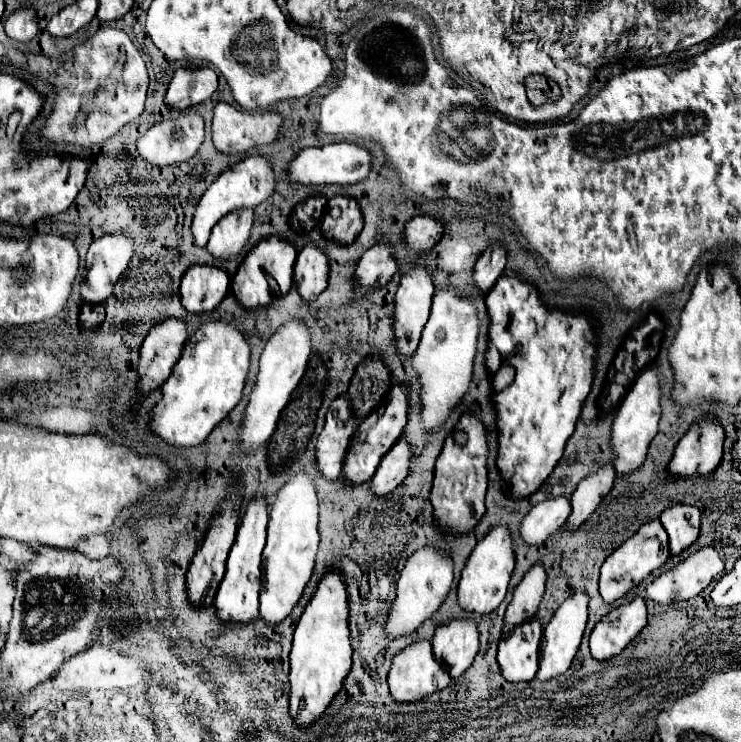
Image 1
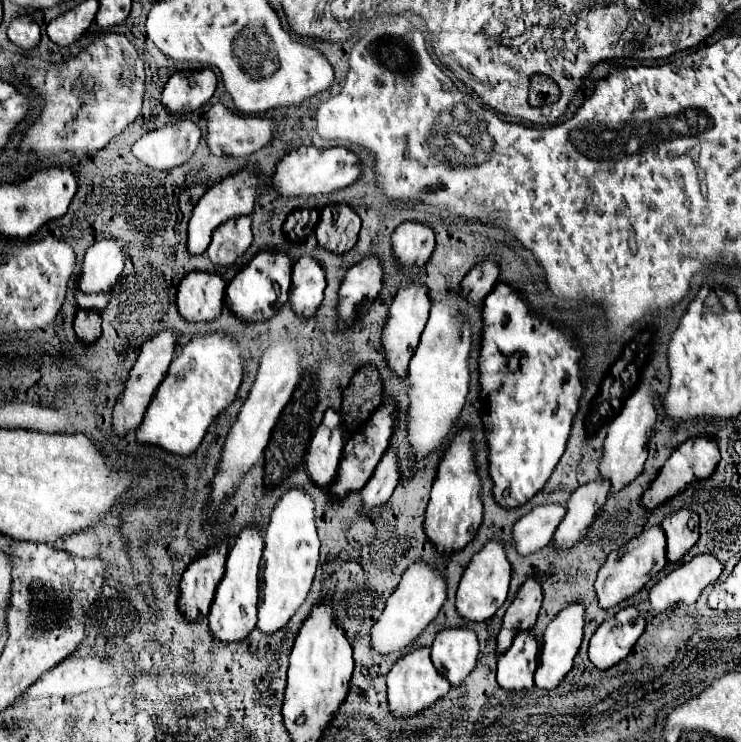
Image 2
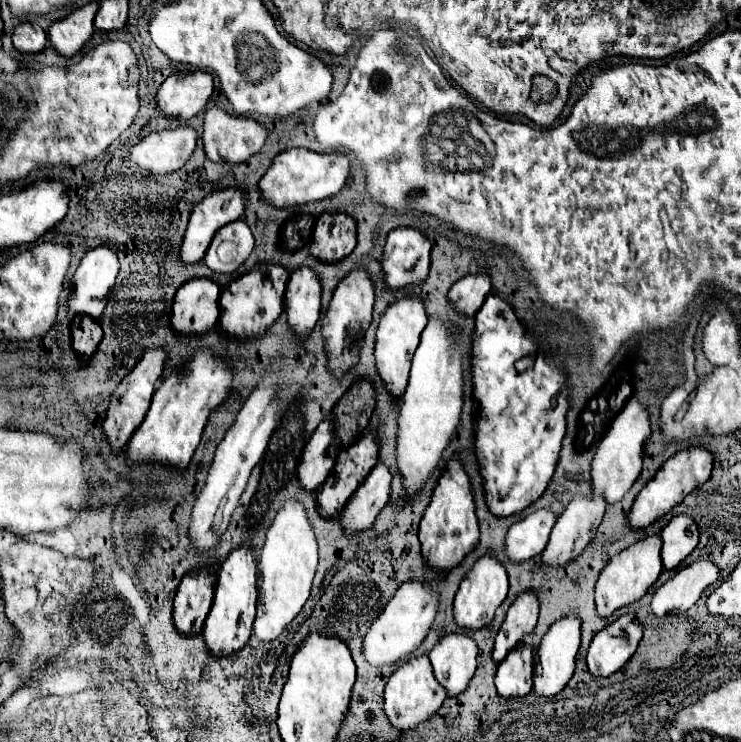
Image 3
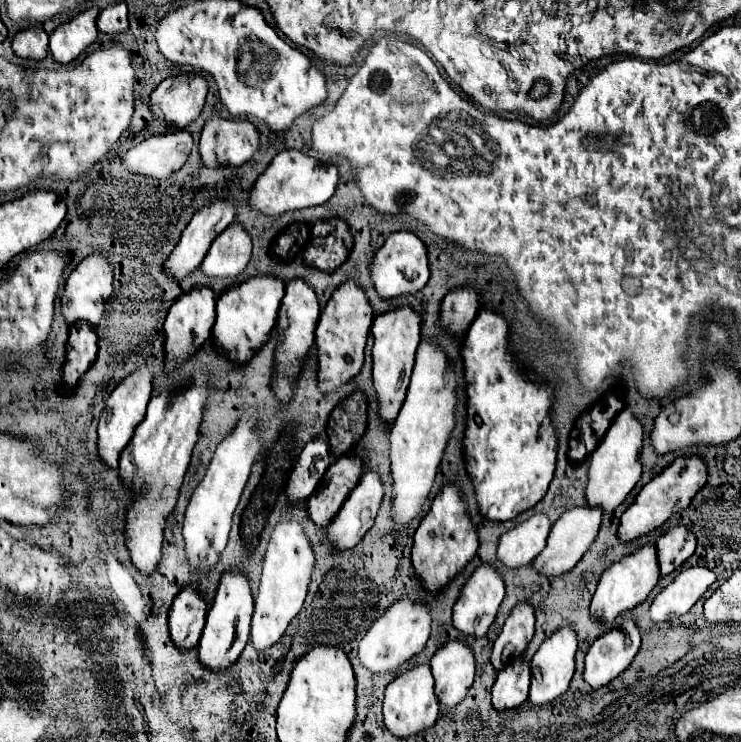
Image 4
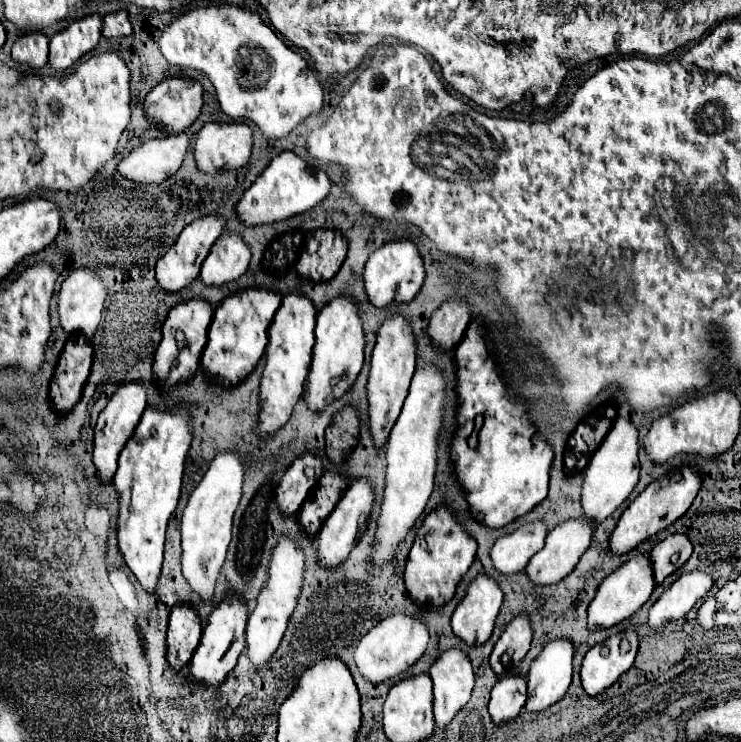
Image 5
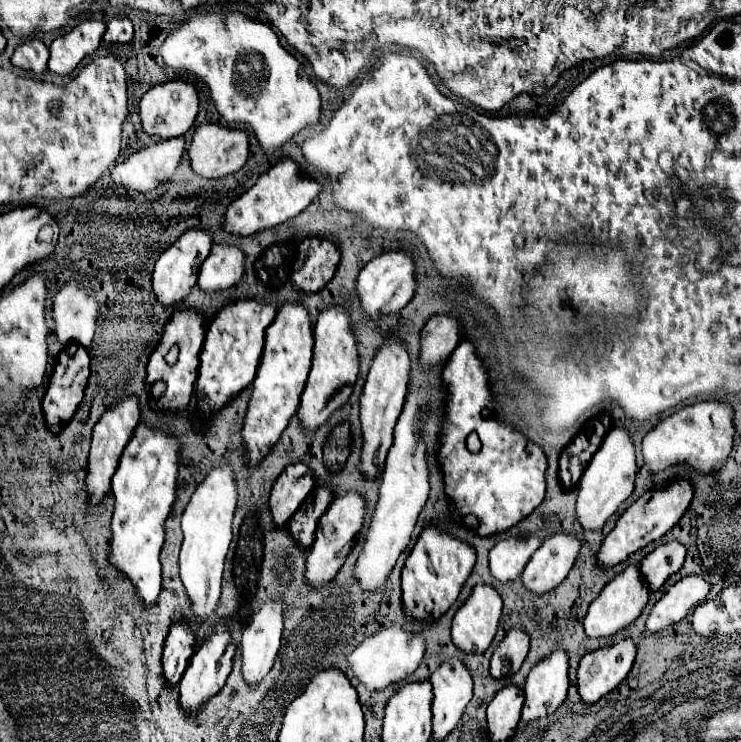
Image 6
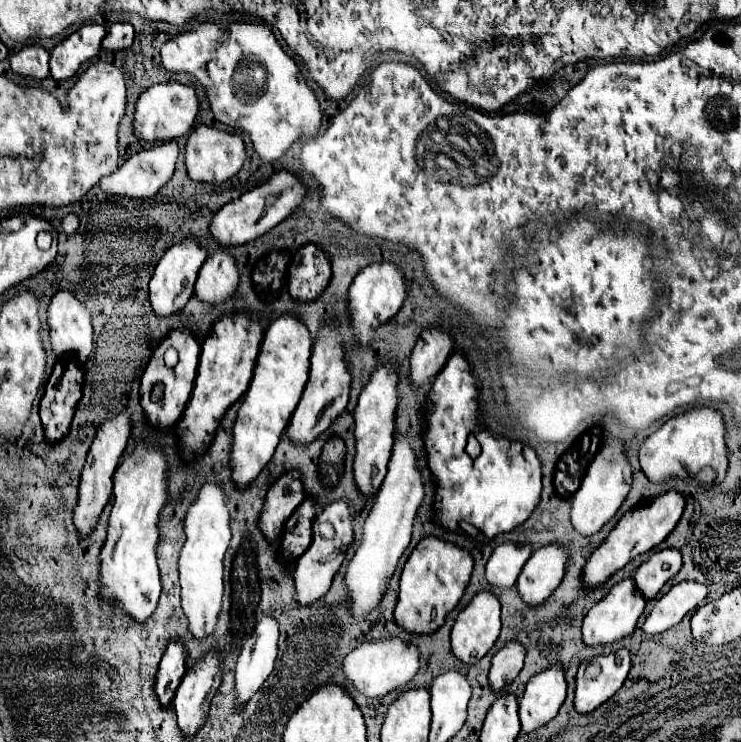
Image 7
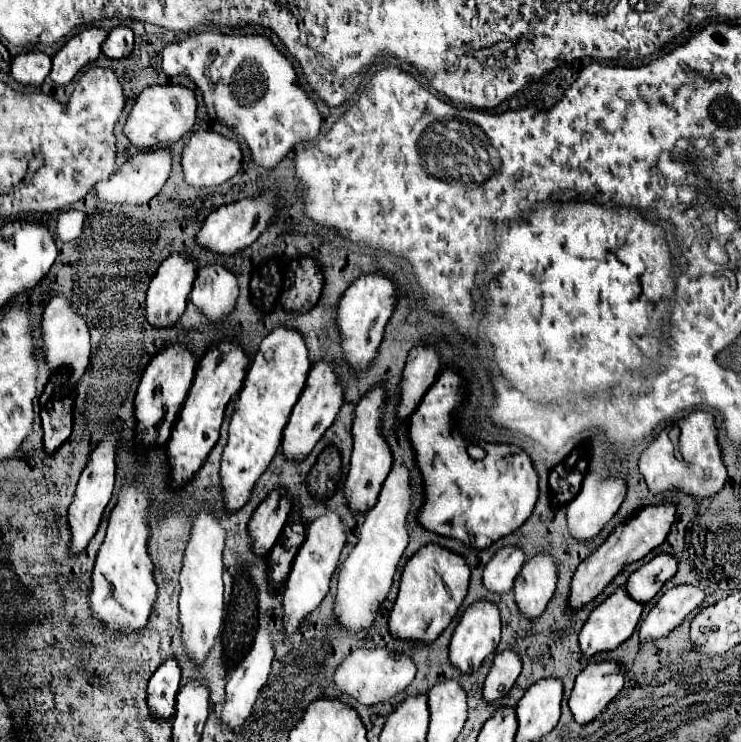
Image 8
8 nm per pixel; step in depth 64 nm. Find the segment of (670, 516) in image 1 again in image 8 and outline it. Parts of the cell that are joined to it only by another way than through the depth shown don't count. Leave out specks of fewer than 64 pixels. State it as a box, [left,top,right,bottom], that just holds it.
[626,554,678,602]

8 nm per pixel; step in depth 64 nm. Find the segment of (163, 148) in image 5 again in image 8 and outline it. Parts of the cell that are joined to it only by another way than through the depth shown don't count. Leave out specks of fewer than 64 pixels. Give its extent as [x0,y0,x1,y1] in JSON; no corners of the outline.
[96,150,172,204]

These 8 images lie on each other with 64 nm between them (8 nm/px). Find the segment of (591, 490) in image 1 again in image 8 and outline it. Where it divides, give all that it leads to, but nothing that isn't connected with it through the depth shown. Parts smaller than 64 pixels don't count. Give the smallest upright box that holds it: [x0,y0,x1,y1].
[514,552,558,618]

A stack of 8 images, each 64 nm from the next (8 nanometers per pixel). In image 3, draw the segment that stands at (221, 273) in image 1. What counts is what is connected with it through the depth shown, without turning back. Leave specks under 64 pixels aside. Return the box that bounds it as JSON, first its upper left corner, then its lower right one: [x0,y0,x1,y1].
[172,278,220,334]

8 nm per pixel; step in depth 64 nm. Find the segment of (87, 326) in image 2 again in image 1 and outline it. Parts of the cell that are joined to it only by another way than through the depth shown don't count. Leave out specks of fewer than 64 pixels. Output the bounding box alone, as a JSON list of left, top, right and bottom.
[80,304,104,328]

